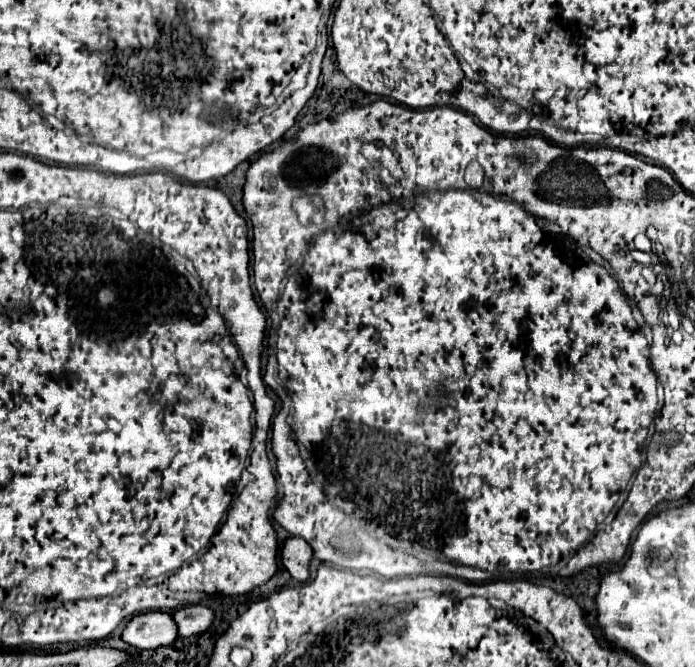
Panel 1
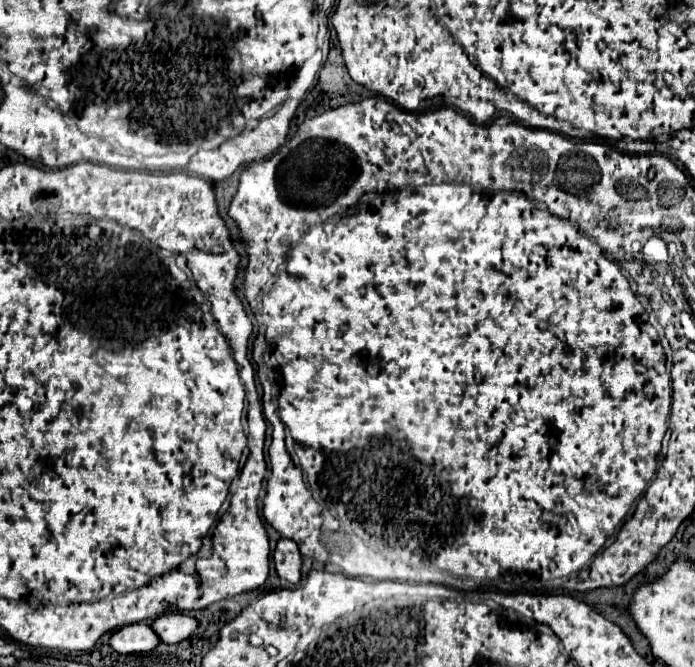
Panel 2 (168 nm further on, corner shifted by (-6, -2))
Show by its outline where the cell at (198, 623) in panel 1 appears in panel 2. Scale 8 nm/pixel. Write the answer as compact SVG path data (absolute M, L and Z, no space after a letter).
M168 614L168 616L156 618L152 622L152 628L162 642L176 644L186 640L198 628L198 620L188 614Z

